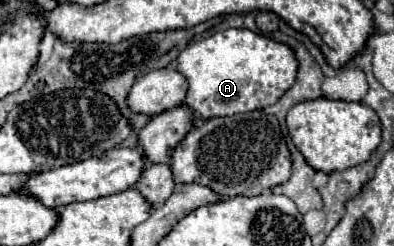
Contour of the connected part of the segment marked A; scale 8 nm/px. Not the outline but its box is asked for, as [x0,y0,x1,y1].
[177,28,297,122]

